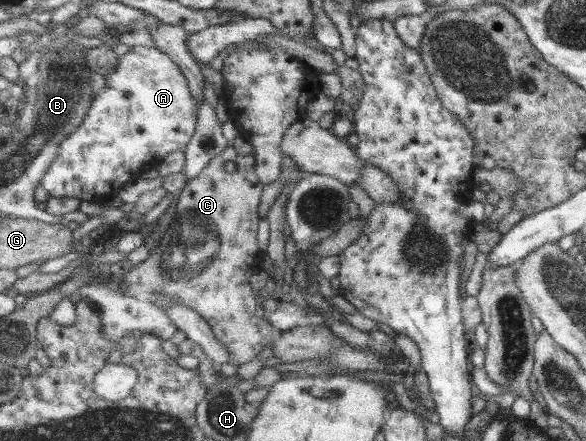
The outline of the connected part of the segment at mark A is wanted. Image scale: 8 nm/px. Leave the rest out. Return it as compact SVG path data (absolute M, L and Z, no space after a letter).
M136 45L122 56L118 65L106 75L106 87L95 92L95 103L81 126L66 141L61 143L60 155L52 163L42 186L54 198L77 198L79 201L109 203L119 197L122 188L130 180L143 177L146 167L159 163L172 151L185 151L183 172L188 181L198 177L202 170L220 155L231 141L222 135L222 122L210 103L197 106L185 73L163 51L153 47Z

